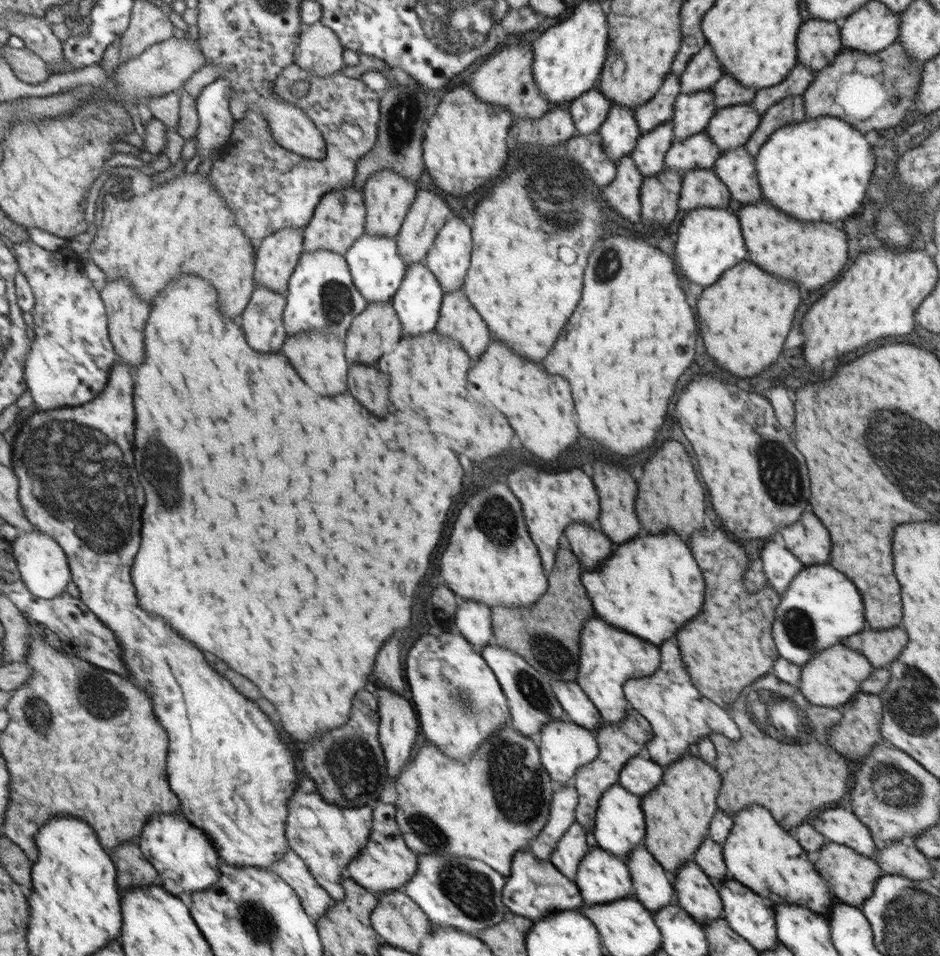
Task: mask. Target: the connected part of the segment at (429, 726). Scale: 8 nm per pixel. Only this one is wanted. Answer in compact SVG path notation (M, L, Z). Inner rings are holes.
M459 633L428 634L422 636L406 656L406 680L427 743L452 754L456 760L468 760L482 740L512 722L499 679L472 645Z

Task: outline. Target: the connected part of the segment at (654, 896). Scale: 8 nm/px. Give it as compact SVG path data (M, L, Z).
M646 843L635 846L626 860L634 883L634 898L652 913L665 906L678 904L671 875L654 857Z

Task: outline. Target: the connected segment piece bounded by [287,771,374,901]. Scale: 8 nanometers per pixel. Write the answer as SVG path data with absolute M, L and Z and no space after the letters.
M306 771L300 772L299 779L301 780L300 786L291 798L291 813L287 826L291 848L304 858L315 877L327 887L336 901L343 901L347 895L343 880L346 878L346 874L349 875L348 868L351 862L355 860L364 845L367 845L367 840L371 836L374 825L374 810L368 805L343 807L328 801L328 798L320 790L317 780Z

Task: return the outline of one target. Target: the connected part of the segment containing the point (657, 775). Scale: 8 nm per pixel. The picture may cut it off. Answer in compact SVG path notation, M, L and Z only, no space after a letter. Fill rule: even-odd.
M636 755L628 760L622 773L619 775L619 783L632 794L640 798L654 790L664 775L665 768L658 766L657 762L644 760L644 756Z

